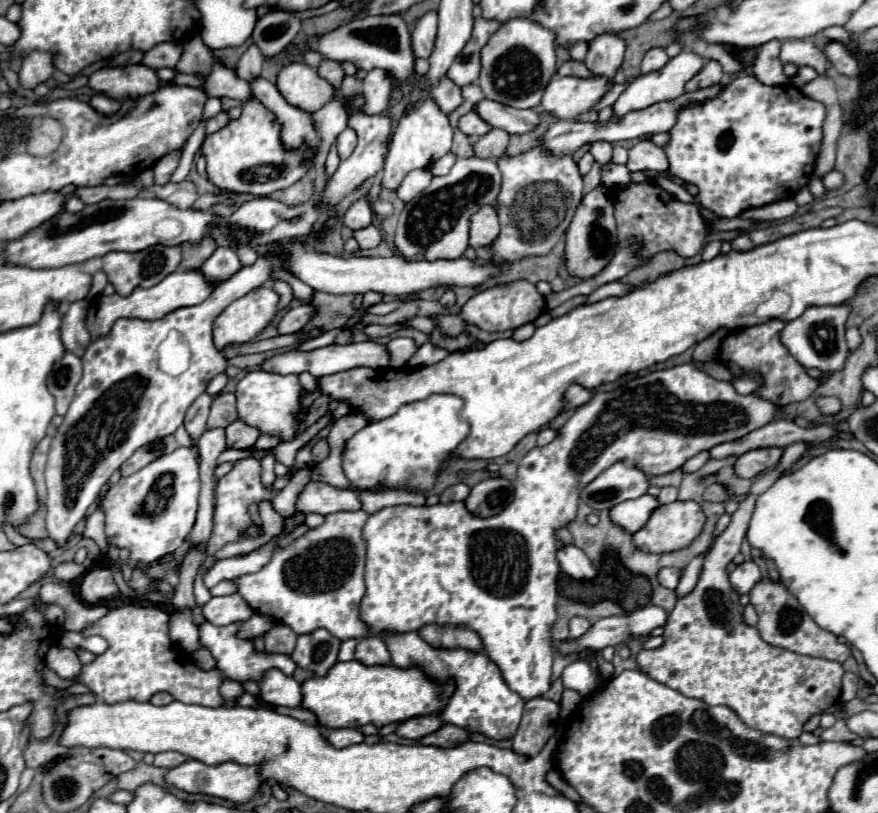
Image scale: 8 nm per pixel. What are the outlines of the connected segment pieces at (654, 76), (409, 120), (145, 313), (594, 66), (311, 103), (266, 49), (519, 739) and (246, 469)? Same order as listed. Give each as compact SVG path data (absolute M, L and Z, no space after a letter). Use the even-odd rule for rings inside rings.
M681 52L675 58L671 58L661 70L649 72L649 74L639 74L627 88L625 92L617 98L617 102L613 104L613 120L619 122L627 112L633 110L643 110L647 106L653 106L661 100L673 100L677 96L681 96L685 92L685 84L703 68L703 58L693 54L693 52Z
M429 98L425 104L411 108L397 124L397 130L393 134L393 140L389 144L389 152L385 156L385 168L383 168L383 180L381 186L389 190L397 190L403 182L403 178L415 170L415 168L427 168L441 156L445 156L451 150L453 140L453 128L449 126L447 116L439 110L439 106Z
M185 270L185 272L173 272L169 274L165 280L161 280L159 284L151 286L151 288L141 288L137 286L129 296L119 296L119 294L111 294L111 296L101 296L95 306L91 308L91 320L87 314L87 330L91 332L91 340L103 338L111 332L115 320L119 318L141 318L141 320L159 320L165 314L183 308L183 306L195 306L201 304L209 294L213 292L213 286L209 286L209 282L205 280L205 276L199 270Z
M599 34L587 46L585 66L591 70L591 74L613 78L623 62L625 42L617 34Z
M289 62L287 66L283 66L277 78L277 88L289 104L305 112L317 112L333 98L339 98L343 102L347 114L361 112L365 104L365 98L361 94L353 98L345 98L339 88L329 84L325 78L317 74L315 68L303 62Z
M285 10L267 12L253 30L253 42L261 48L263 56L271 58L279 54L287 44L293 42L295 34L301 30L303 18Z
M533 698L525 702L521 724L513 736L513 752L523 756L537 756L545 742L553 736L559 718L559 704L547 698Z
M251 454L251 456L245 456L245 458L237 460L237 462L233 462L231 472L225 474L225 476L219 480L217 490L215 490L215 494L217 494L217 504L215 504L215 514L213 514L213 532L211 532L211 538L207 540L207 544L205 544L205 548L203 548L203 550L205 550L205 560L203 560L203 564L201 564L203 570L211 568L211 566L217 562L215 552L219 552L225 544L229 544L229 542L239 542L239 540L243 538L245 530L253 524L251 514L249 514L249 506L251 506L251 504L257 504L257 506L259 506L263 500L271 502L271 500L279 494L279 490L277 490L273 484L265 486L265 484L261 482L261 472L263 472L263 468L261 468L261 458L255 458L255 456Z

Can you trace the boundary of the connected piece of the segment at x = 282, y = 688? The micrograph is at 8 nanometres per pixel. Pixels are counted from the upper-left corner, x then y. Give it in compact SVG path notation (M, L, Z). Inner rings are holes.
M271 668L259 680L261 700L271 706L289 706L297 708L301 704L301 684L291 676L285 676L281 670Z

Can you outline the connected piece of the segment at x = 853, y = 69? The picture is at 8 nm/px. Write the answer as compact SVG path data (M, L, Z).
M827 42L823 52L829 58L829 62L837 68L839 74L843 74L843 76L859 76L859 62L855 60L853 54L847 52L847 48L843 44Z

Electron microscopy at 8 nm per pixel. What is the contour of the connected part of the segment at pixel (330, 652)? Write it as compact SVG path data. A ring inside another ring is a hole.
M319 628L309 634L301 634L297 638L297 646L291 654L297 666L311 670L313 674L327 674L327 670L337 662L341 640L331 632Z

